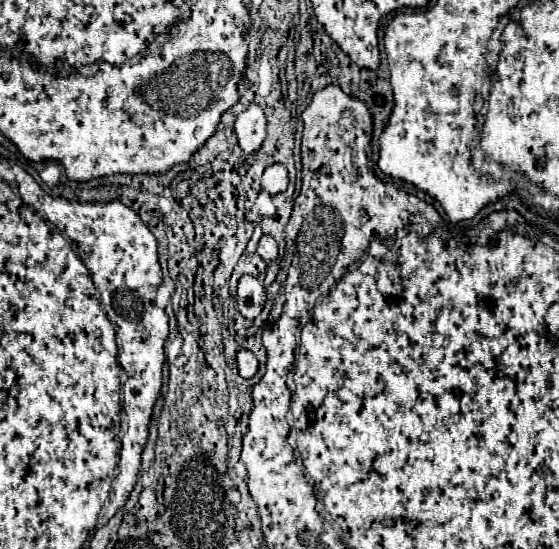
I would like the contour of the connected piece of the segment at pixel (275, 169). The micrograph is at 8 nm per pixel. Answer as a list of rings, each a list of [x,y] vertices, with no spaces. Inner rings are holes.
[[[273,164],[263,172],[261,186],[273,196],[279,192],[285,192],[287,184],[289,184],[289,176],[287,176],[287,168],[283,164]]]

